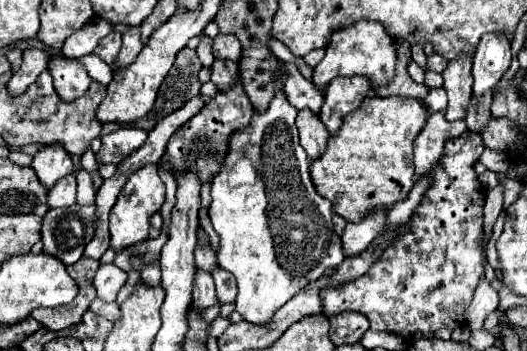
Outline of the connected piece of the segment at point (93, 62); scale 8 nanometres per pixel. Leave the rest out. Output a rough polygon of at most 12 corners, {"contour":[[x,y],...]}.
{"contour":[[99,56],[79,58],[95,76],[95,82],[109,84],[111,68]]}

